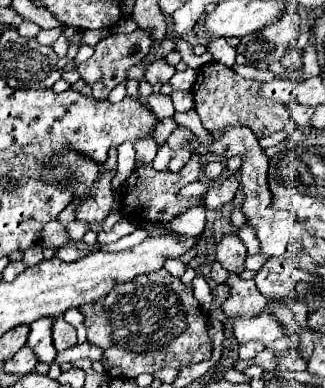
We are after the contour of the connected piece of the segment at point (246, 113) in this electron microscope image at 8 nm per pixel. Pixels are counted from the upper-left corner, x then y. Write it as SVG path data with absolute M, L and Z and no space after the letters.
M208 62L198 70L198 78L192 88L196 102L194 110L198 112L204 128L210 132L222 130L222 126L248 126L250 130L254 130L258 138L264 138L268 134L280 132L286 120L290 118L290 112L280 102L260 98L258 92L260 92L260 82L246 80L220 62Z

